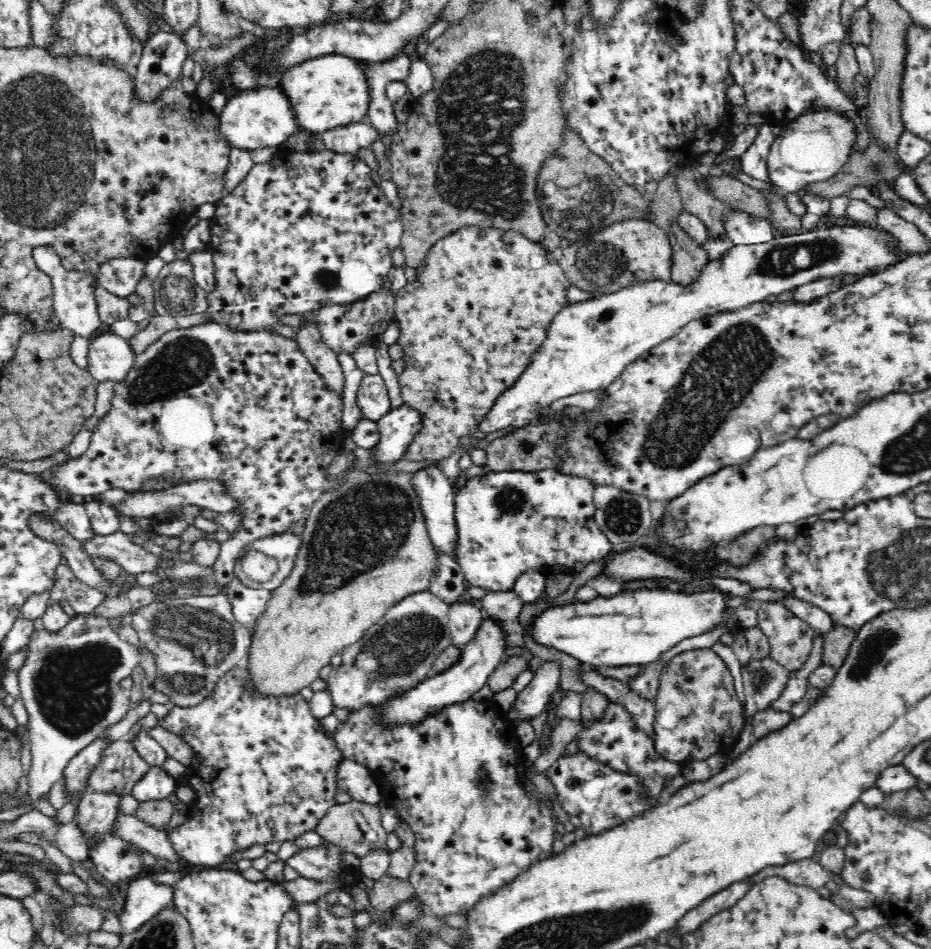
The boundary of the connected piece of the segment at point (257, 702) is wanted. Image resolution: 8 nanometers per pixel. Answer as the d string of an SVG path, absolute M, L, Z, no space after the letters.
M238 665L228 670L228 672L220 678L216 688L211 695L208 695L202 702L196 703L191 707L181 707L178 705L172 705L169 709L169 713L164 718L158 719L158 725L162 726L166 730L177 734L182 738L190 748L192 748L192 754L194 754L194 760L192 764L186 768L186 774L188 774L188 780L190 780L190 787L196 790L196 812L190 815L188 822L170 830L168 832L168 838L174 849L178 851L178 854L191 864L198 864L198 866L220 866L232 860L234 856L246 852L250 846L256 846L256 844L270 844L270 842L294 842L298 840L300 836L308 834L308 832L316 832L316 828L320 826L320 820L328 814L328 810L332 809L332 806L336 806L336 792L339 792L338 787L338 768L340 764L346 759L342 750L334 743L330 732L322 725L322 720L312 711L310 701L306 700L300 691L292 694L285 695L268 695L268 693L262 693L254 687L254 681L250 677L250 667L246 665Z

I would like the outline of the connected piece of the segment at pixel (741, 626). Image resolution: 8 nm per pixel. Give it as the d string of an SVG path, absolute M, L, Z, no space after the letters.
M636 589L624 590L614 598L602 598L598 595L588 602L575 601L566 605L551 605L536 615L531 624L530 635L536 643L569 654L585 666L622 668L622 666L644 666L644 664L654 662L664 653L680 645L683 640L711 634L712 630L717 628L734 636L731 647L740 664L743 665L752 659L746 632L756 627L758 627L756 606L737 608L726 606L726 598L720 591L674 594L674 592L664 592L664 590Z

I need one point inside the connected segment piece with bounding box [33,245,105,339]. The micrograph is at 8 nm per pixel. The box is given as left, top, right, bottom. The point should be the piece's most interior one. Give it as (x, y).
(74, 291)

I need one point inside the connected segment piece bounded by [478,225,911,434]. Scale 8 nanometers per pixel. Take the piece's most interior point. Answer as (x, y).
(588, 344)

